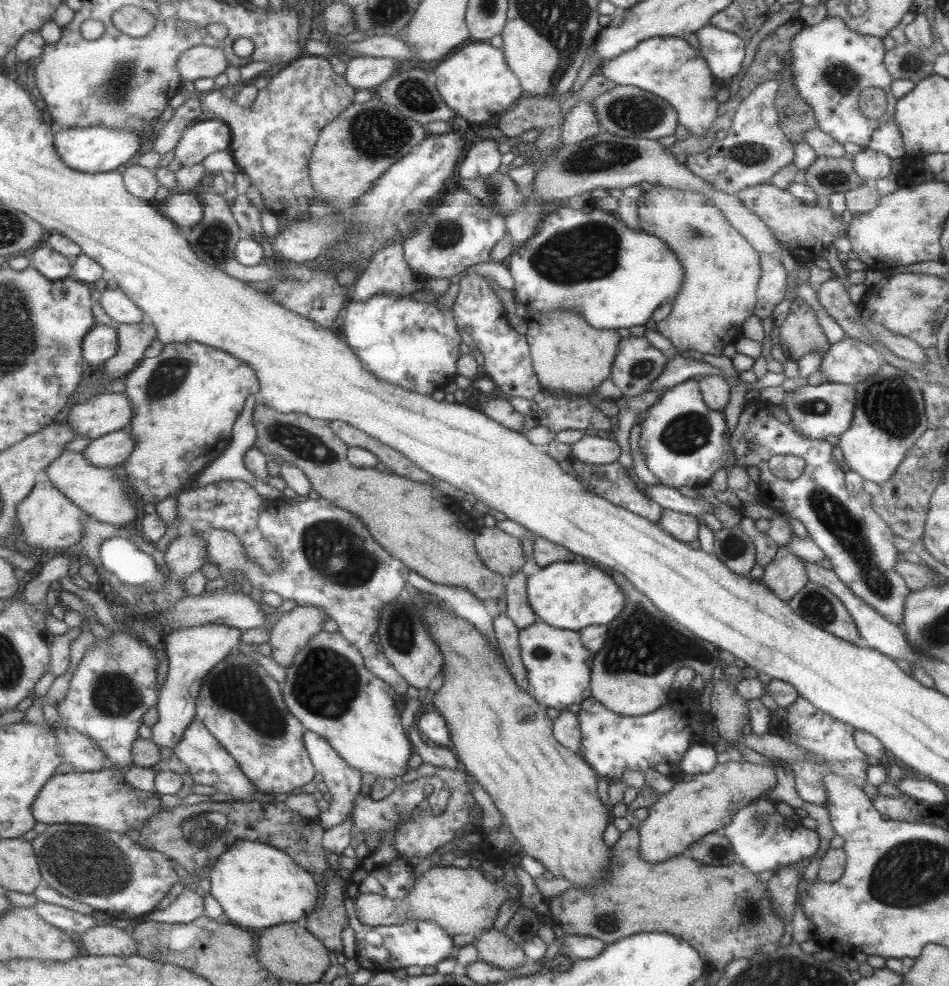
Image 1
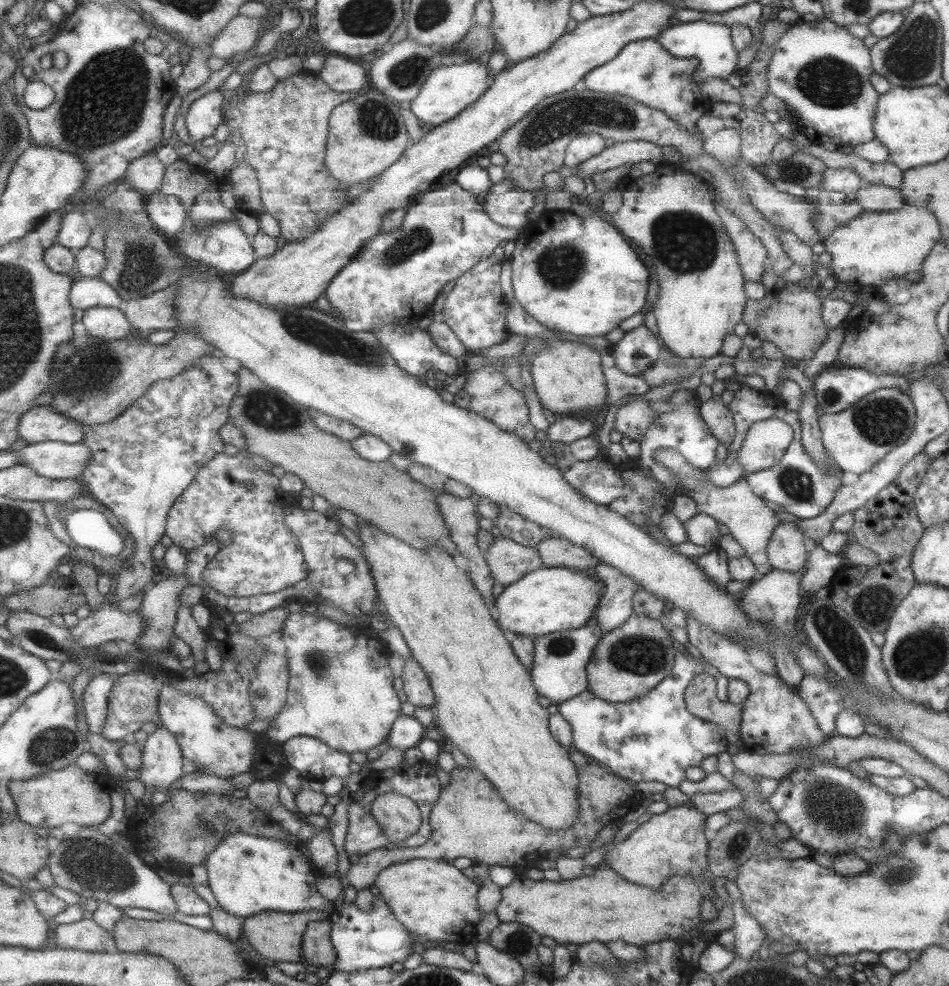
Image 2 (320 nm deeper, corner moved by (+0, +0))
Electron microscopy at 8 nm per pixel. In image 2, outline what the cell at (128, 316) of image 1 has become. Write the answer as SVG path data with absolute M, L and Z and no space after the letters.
M81 277L73 283L71 301L74 308L86 311L95 307L124 308L121 295L102 277Z

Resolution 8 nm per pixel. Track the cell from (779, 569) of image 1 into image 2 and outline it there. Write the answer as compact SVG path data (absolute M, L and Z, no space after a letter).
M780 522L766 546L766 556L773 569L797 572L806 566L809 544L795 522Z

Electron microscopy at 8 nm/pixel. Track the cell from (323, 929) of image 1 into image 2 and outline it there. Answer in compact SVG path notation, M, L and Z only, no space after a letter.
M330 919L313 921L304 934L305 964L318 968L337 964L337 950L332 941L332 922Z

